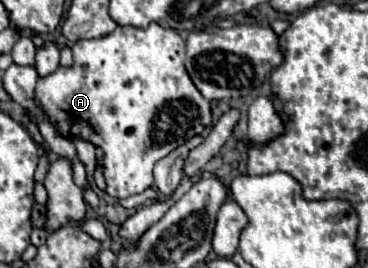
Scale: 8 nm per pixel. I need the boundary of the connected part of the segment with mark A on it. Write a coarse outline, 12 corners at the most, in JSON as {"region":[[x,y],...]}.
{"region":[[160,25],[74,43],[38,79],[60,135],[96,145],[106,193],[212,121]]}

